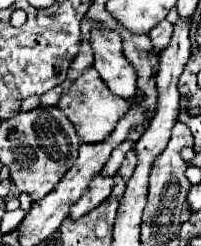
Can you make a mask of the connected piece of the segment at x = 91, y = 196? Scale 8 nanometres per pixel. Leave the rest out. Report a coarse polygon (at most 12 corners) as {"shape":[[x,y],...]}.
{"shape":[[97,173],[81,199],[71,207],[71,219],[101,205],[113,189],[113,177]]}

